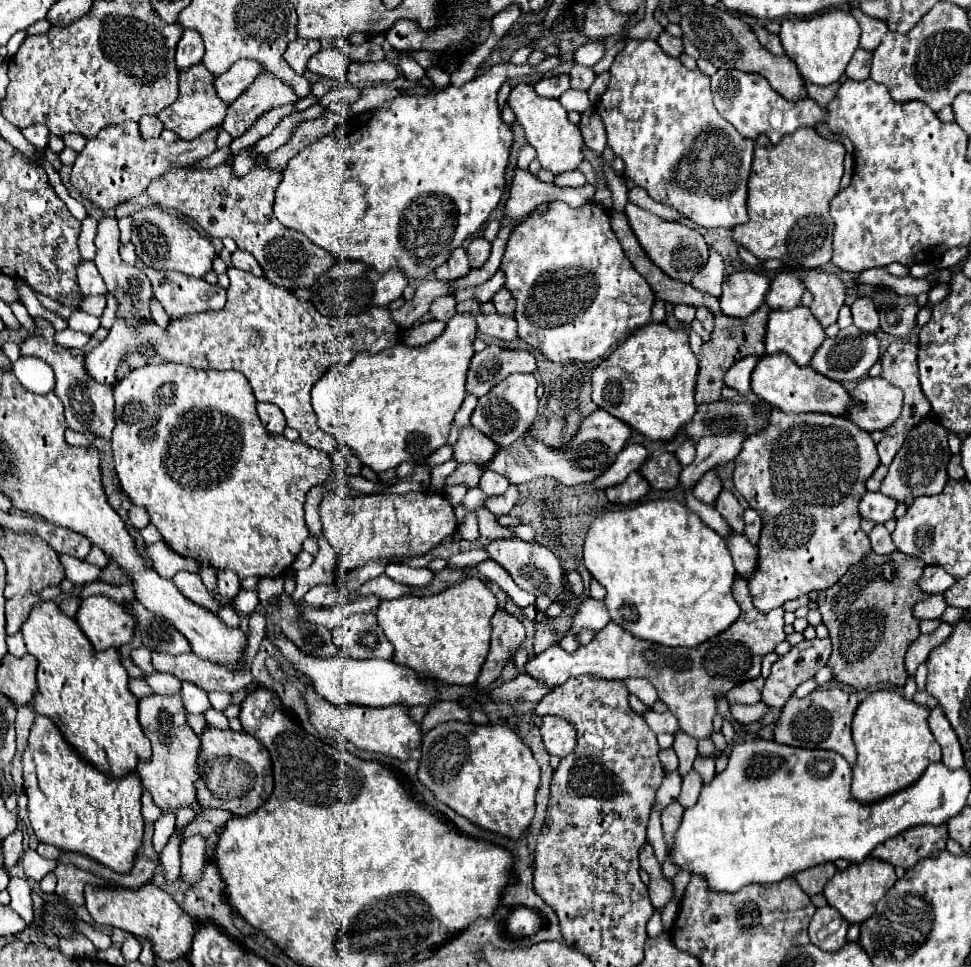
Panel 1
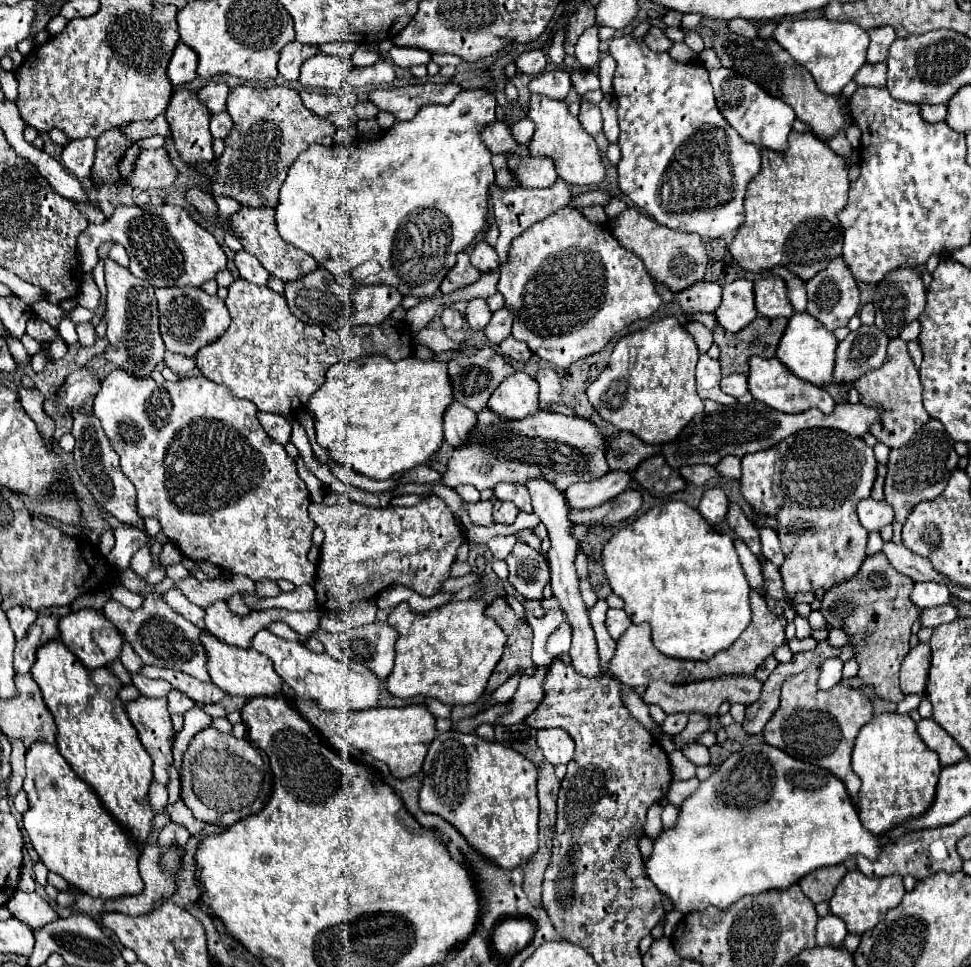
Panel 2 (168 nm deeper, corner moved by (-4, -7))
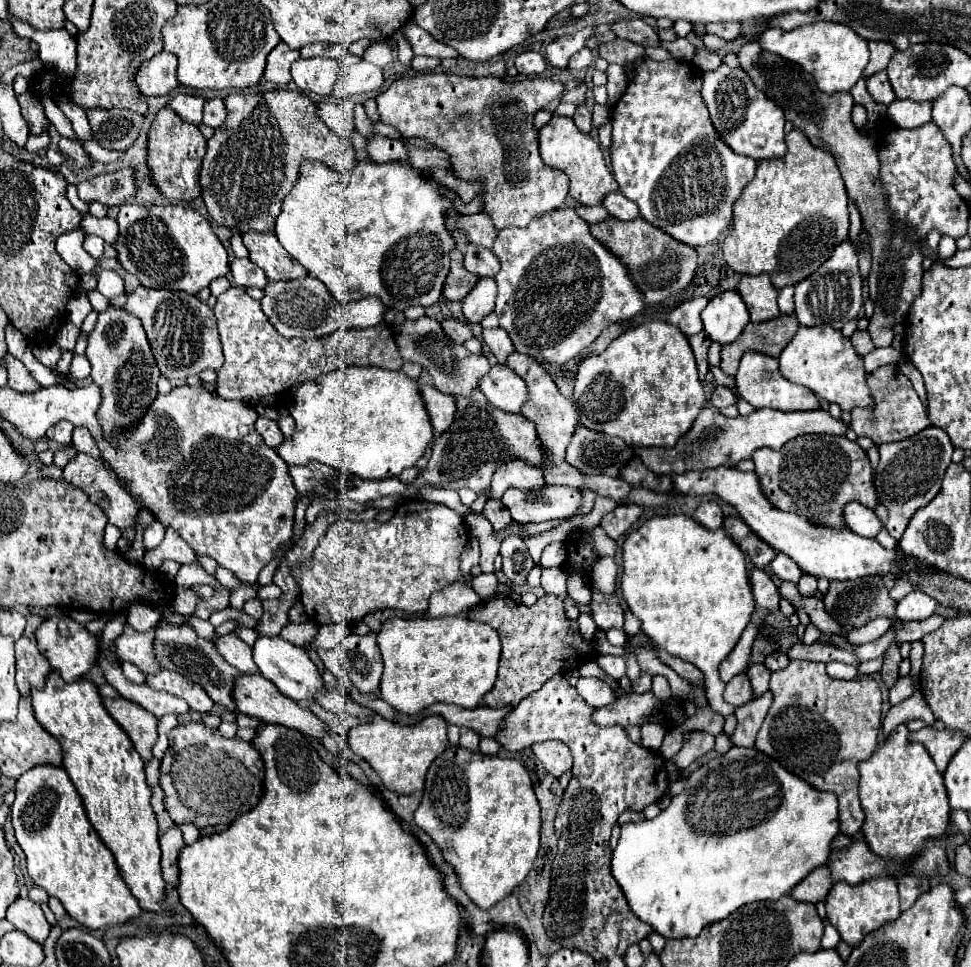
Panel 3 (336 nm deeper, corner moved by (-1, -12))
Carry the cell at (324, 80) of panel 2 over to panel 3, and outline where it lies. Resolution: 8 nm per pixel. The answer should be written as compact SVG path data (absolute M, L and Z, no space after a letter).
M299 58L291 64L291 76L297 88L321 96L331 94L337 72L339 72L339 62L331 58L307 58L307 60Z

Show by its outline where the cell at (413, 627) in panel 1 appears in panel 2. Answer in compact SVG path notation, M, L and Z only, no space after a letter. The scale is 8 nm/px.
M484 599L450 601L428 613L416 613L408 603L400 603L388 615L388 623L398 631L394 669L386 679L392 695L434 697L448 705L474 703L502 657L506 635L500 625L486 615Z

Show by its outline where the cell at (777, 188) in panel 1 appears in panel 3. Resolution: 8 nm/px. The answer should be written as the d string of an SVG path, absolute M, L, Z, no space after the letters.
M791 130L785 136L787 152L781 158L769 158L757 164L755 178L743 188L743 194L733 206L733 230L723 242L725 262L739 274L769 274L775 288L797 284L813 274L835 250L843 238L849 236L847 190L837 170L831 152L809 144L803 132Z

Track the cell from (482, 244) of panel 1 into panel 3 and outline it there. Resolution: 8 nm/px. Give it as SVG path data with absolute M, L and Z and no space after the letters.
M469 244L465 252L465 268L481 278L495 276L499 272L499 260L491 248Z

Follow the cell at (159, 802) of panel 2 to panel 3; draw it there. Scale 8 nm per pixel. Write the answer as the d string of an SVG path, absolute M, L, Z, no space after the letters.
M151 758L145 764L145 776L149 784L159 784L159 760L157 758Z

